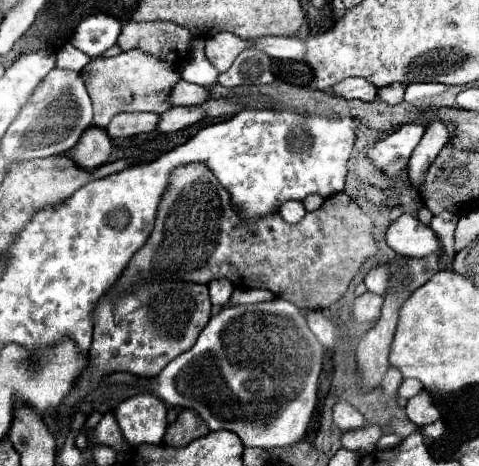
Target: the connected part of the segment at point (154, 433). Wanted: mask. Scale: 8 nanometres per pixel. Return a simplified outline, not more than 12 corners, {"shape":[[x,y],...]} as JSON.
{"shape":[[134,395],[114,411],[132,445],[160,445],[166,405]]}

